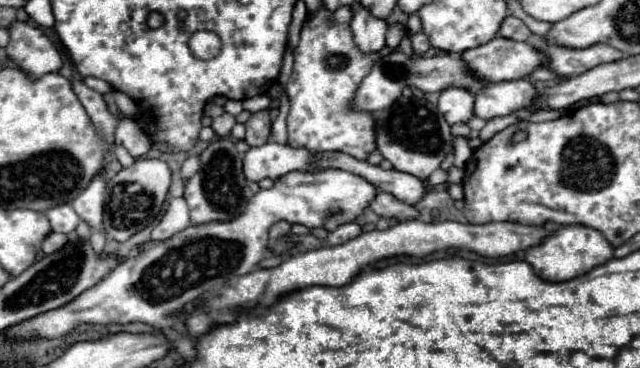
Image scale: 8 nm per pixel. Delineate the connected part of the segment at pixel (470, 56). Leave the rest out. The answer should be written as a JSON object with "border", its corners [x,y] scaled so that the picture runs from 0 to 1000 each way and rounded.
{"border":[[[778,98],[769,103],[763,120],[753,120],[747,130],[722,141],[722,163],[759,228],[788,223],[788,217],[816,217],[816,212],[825,212],[834,190],[841,190],[841,185],[847,185],[847,179],[856,174],[853,147],[847,136],[834,130],[831,120],[825,120],[825,114],[803,114],[803,109],[778,103]]]}

